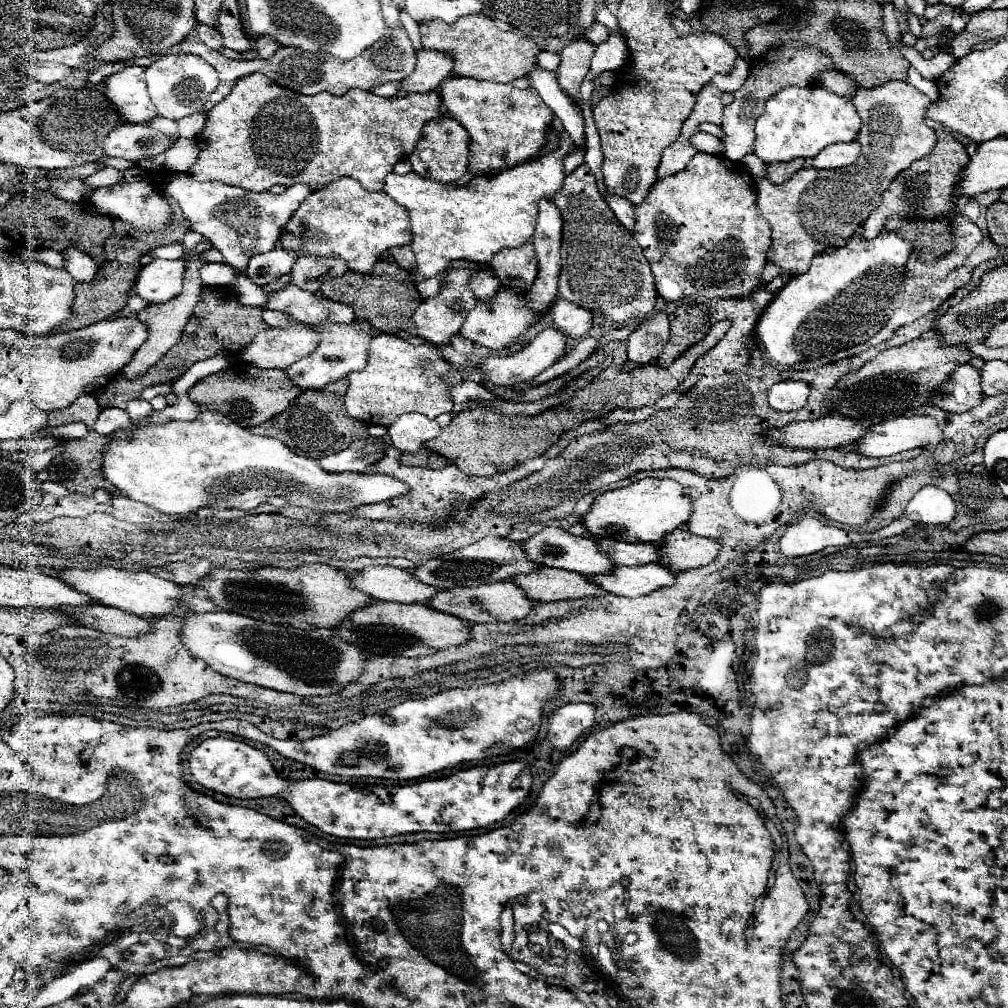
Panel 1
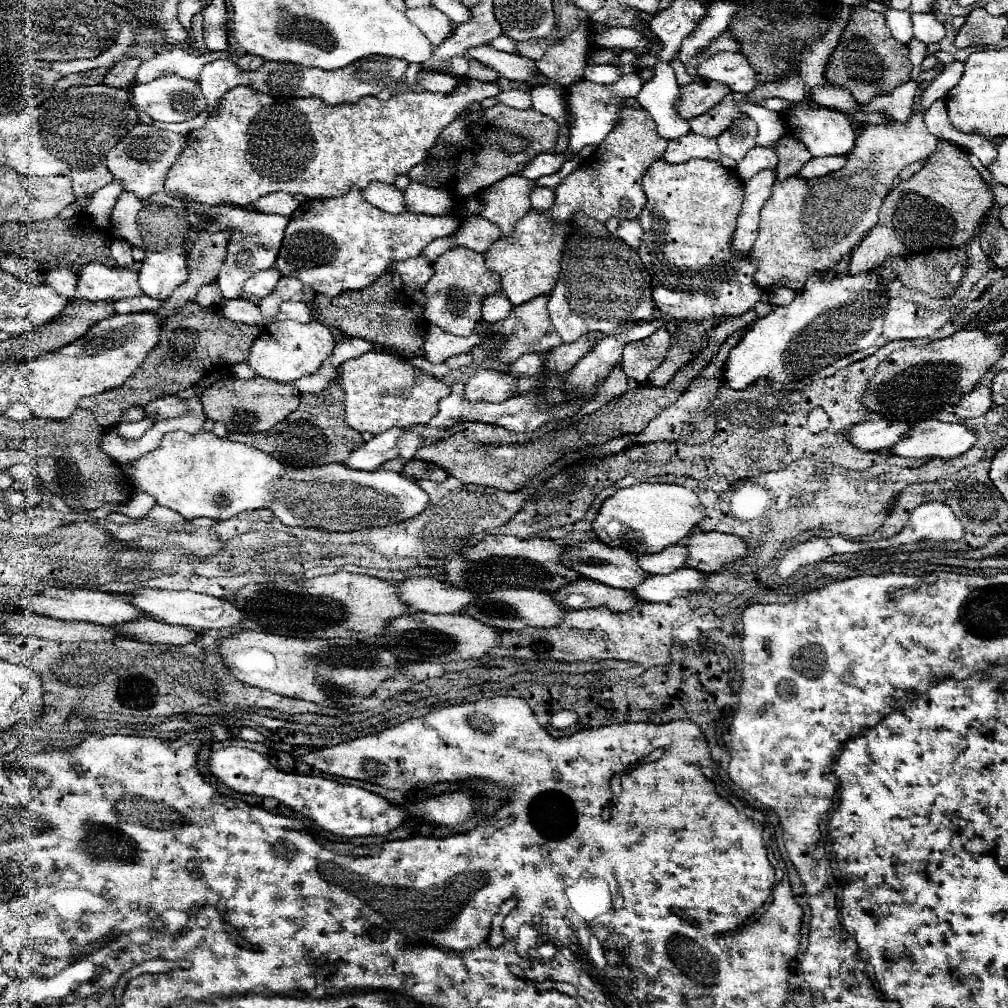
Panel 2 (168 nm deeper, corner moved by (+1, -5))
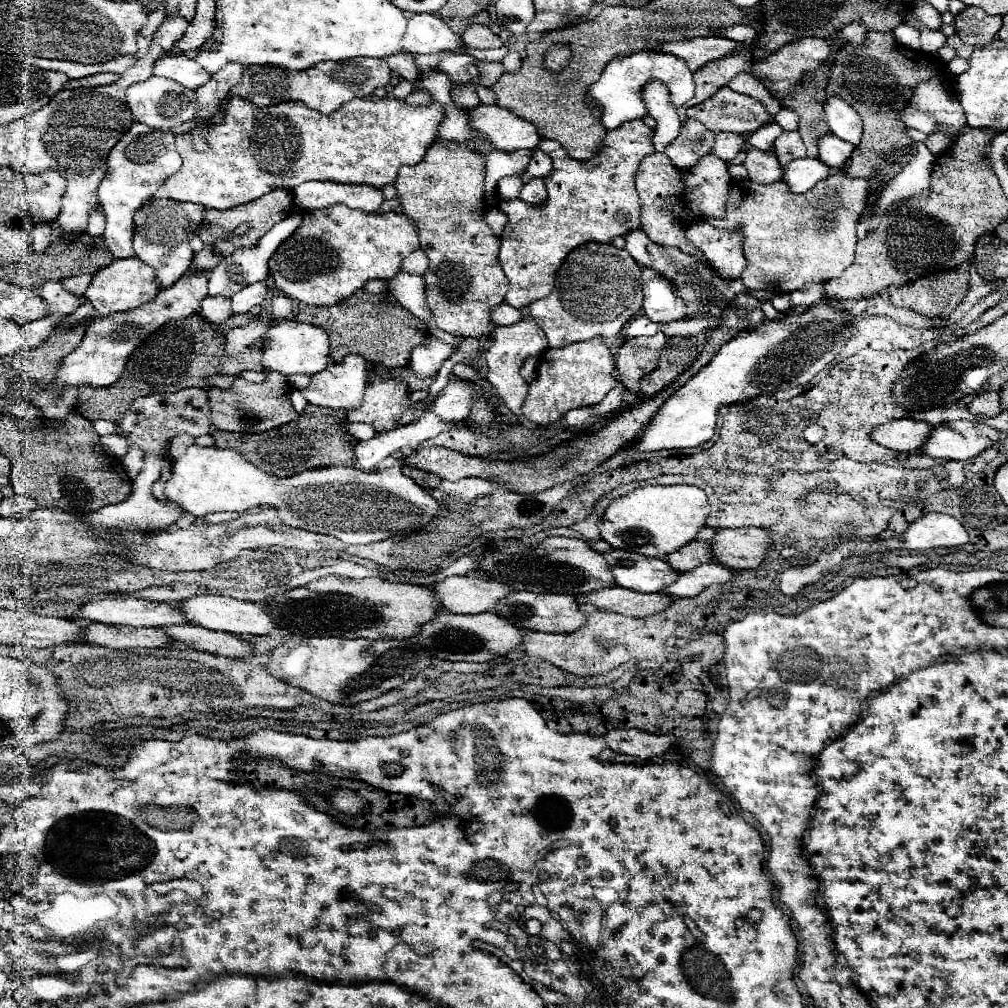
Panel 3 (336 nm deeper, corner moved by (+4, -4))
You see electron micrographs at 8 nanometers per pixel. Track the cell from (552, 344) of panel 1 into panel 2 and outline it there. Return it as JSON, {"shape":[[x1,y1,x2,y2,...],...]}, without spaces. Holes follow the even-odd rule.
{"shape":[[478,370,466,382,468,400,486,400,486,402,504,402,512,396,516,388,514,376,500,370]]}

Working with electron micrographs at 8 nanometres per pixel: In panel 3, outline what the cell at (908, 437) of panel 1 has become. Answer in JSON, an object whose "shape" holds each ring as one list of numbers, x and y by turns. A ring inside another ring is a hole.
{"shape":[[949,421,939,425,931,439,925,441,921,453,939,459,967,461,991,449,1001,439,1001,433,981,421]]}

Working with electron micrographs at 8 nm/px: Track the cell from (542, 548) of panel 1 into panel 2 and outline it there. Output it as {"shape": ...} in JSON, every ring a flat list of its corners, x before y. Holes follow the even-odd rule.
{"shape":[[598,540,596,542,576,542,576,544,566,546,560,562,566,564,568,568,576,570,580,576,592,578,592,580,602,582,602,584,612,586,612,588,628,588,628,590,632,590,646,576,646,572,636,562,636,554,630,554,624,548,610,548,610,546,606,546,606,544,598,542]]}

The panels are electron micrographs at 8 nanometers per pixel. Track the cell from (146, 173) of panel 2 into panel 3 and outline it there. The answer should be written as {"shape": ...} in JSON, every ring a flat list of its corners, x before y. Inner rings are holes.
{"shape":[[133,123,131,129,117,141,117,145,109,153,107,161,107,175,99,185,99,203,107,217,105,227,105,245,113,253,113,257,125,259,133,257,133,215,135,211,145,205,153,193,165,183,169,175,173,175,181,167,181,157,175,151,175,135,173,133,159,133,151,127,141,123]]}

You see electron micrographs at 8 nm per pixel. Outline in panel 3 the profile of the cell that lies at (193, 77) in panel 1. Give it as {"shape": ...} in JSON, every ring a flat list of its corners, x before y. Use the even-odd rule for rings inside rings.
{"shape":[[149,77,147,81,131,85,127,89,127,105,129,105,135,121,145,123,151,129,169,131,169,129,179,127,179,125,183,125,183,123,187,123,187,121,193,119,193,115,195,115,193,95,195,95,195,91,189,91,189,89,181,87,179,83,175,83,171,79]]}

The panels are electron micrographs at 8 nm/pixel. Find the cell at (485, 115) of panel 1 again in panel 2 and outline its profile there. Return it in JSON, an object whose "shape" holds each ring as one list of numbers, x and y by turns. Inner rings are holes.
{"shape":[[426,72,418,74,418,82,426,90,430,90,430,92,442,92,442,94,452,94,462,84,462,80,458,80,452,74,426,74]]}

